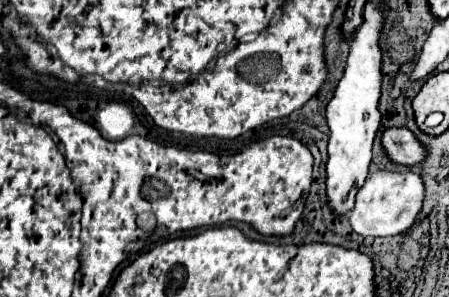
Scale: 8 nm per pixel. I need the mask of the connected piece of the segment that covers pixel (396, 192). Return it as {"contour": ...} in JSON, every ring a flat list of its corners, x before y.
{"contour":[[374,172,356,194,356,206,346,214,360,236,396,236,406,232,418,216,424,200,422,178,414,172]]}

